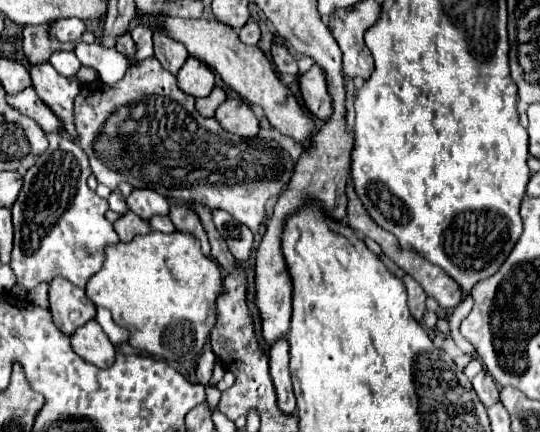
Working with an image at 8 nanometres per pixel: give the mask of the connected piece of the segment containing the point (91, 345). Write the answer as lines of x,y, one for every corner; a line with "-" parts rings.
89,320
83,328
79,328
71,336
71,348
83,360
87,360
99,368
107,368
115,362
113,344
109,342
107,334
97,324
97,320

